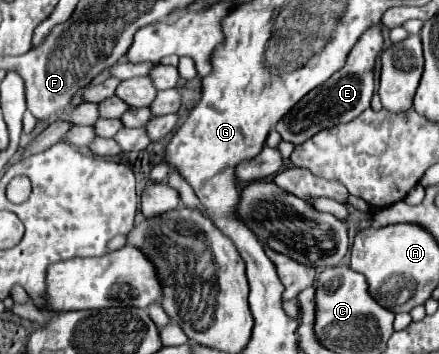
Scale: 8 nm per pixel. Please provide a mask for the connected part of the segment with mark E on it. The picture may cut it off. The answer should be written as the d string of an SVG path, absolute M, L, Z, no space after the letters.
M372 25L350 51L346 65L340 71L336 71L324 85L310 91L310 95L306 95L300 103L296 103L292 111L278 121L276 131L282 135L282 139L294 145L300 145L312 135L316 135L318 131L330 129L338 123L348 123L356 119L364 109L368 109L374 93L374 63L376 63L376 57L382 53L382 47L384 47L382 27Z

